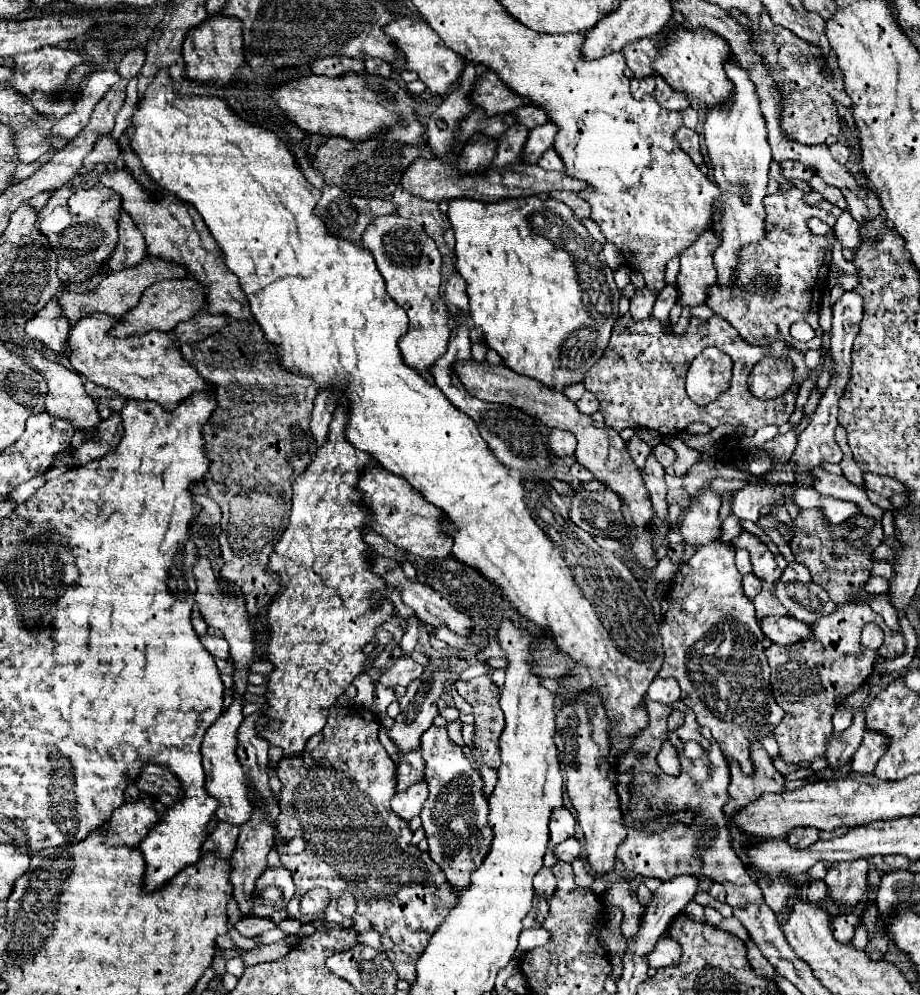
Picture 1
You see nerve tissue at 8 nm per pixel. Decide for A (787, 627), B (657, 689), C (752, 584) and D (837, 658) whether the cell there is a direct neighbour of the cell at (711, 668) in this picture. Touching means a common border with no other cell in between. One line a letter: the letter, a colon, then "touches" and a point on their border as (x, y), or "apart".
A: touches (760, 629)
B: touches (676, 682)
C: touches (742, 590)
D: touches (772, 693)

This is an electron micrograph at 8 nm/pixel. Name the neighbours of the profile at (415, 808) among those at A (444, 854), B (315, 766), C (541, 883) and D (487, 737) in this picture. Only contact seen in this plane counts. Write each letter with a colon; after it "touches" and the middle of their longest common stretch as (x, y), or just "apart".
A: touches (426, 797)
B: touches (394, 812)
C: apart
D: apart

